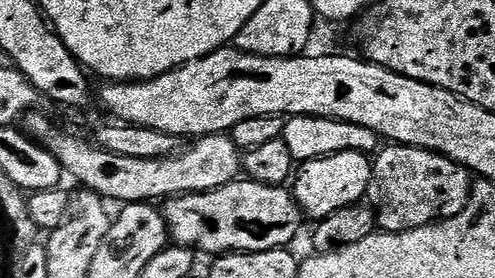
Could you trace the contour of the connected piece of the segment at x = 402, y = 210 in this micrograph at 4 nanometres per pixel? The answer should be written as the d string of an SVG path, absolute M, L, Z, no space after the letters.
M403 144L385 146L376 153L372 161L373 178L369 181L368 199L375 205L377 222L386 233L410 232L428 224L438 223L442 218L452 218L465 210L471 195L470 173L461 165L440 156L437 152L428 152L422 148L406 148Z

